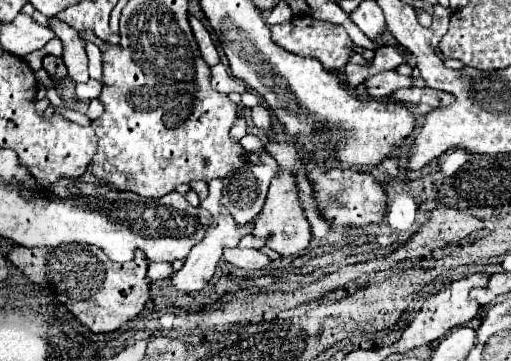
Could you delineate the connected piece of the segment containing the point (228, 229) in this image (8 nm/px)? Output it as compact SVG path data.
M220 178L213 179L208 183L208 200L202 200L202 202L200 202L200 208L206 208L206 210L210 212L212 224L208 226L206 236L202 238L202 242L196 244L196 246L192 248L192 252L188 254L188 258L184 260L184 266L172 276L172 284L174 284L176 290L182 290L182 292L202 290L202 288L208 284L208 280L212 278L212 274L214 274L214 270L216 270L216 266L218 266L218 262L220 262L220 258L222 258L224 246L238 246L240 238L246 236L246 234L250 234L250 232L254 230L254 222L246 222L244 226L238 226L238 224L234 222L234 218L230 216L230 212L220 204L223 188L224 184Z

